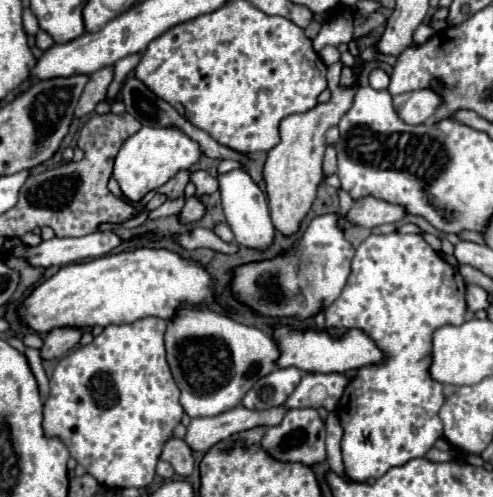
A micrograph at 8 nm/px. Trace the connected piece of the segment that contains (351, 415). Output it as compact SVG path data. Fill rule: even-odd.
M389 233L389 235L369 235L355 251L355 257L351 261L351 275L347 279L347 285L343 287L341 295L337 297L337 301L325 311L325 329L327 333L331 333L333 337L339 337L351 329L361 329L365 335L371 337L371 341L375 341L375 345L383 351L383 361L381 363L373 363L373 365L365 365L357 369L357 375L351 379L351 383L347 385L341 401L337 403L337 417L341 421L343 427L343 439L341 439L341 453L343 453L343 465L345 465L345 477L349 477L351 481L371 481L371 479L379 479L383 477L391 467L401 467L411 459L417 457L425 457L425 453L433 447L433 443L443 437L443 423L439 419L439 409L445 403L443 397L443 383L435 381L429 375L429 367L431 367L431 359L427 357L431 353L431 339L435 329L443 327L443 325L461 325L465 321L465 281L459 275L459 271L455 267L451 267L447 261L443 261L433 249L431 245L421 237L421 235L403 235L403 233Z

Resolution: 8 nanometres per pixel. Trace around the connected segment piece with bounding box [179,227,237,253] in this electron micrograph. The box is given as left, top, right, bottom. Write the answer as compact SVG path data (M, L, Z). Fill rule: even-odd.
M197 227L197 229L181 235L179 237L179 245L183 249L187 249L187 251L193 251L193 249L199 249L199 247L209 247L209 249L221 251L221 253L233 253L233 251L237 251L237 245L225 243L211 229L203 229L203 227Z

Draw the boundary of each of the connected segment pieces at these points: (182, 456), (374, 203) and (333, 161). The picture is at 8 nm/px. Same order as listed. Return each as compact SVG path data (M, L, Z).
M175 437L169 439L167 445L163 447L161 459L169 461L175 469L175 473L181 477L189 477L193 471L193 455L191 455L189 445L183 439L175 439Z
M367 197L367 199L357 199L355 201L355 205L351 207L347 219L353 225L373 229L377 225L397 223L397 221L405 219L405 215L407 215L407 211L405 211L403 205L387 203L387 201L375 199L375 197Z
M327 147L325 151L325 159L323 159L323 177L329 177L337 171L337 157L335 157L335 149Z

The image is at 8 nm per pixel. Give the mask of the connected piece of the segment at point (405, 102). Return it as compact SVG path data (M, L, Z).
M409 91L403 95L393 97L393 107L397 115L409 123L409 125L421 125L435 113L435 107L439 107L441 99L435 91Z

